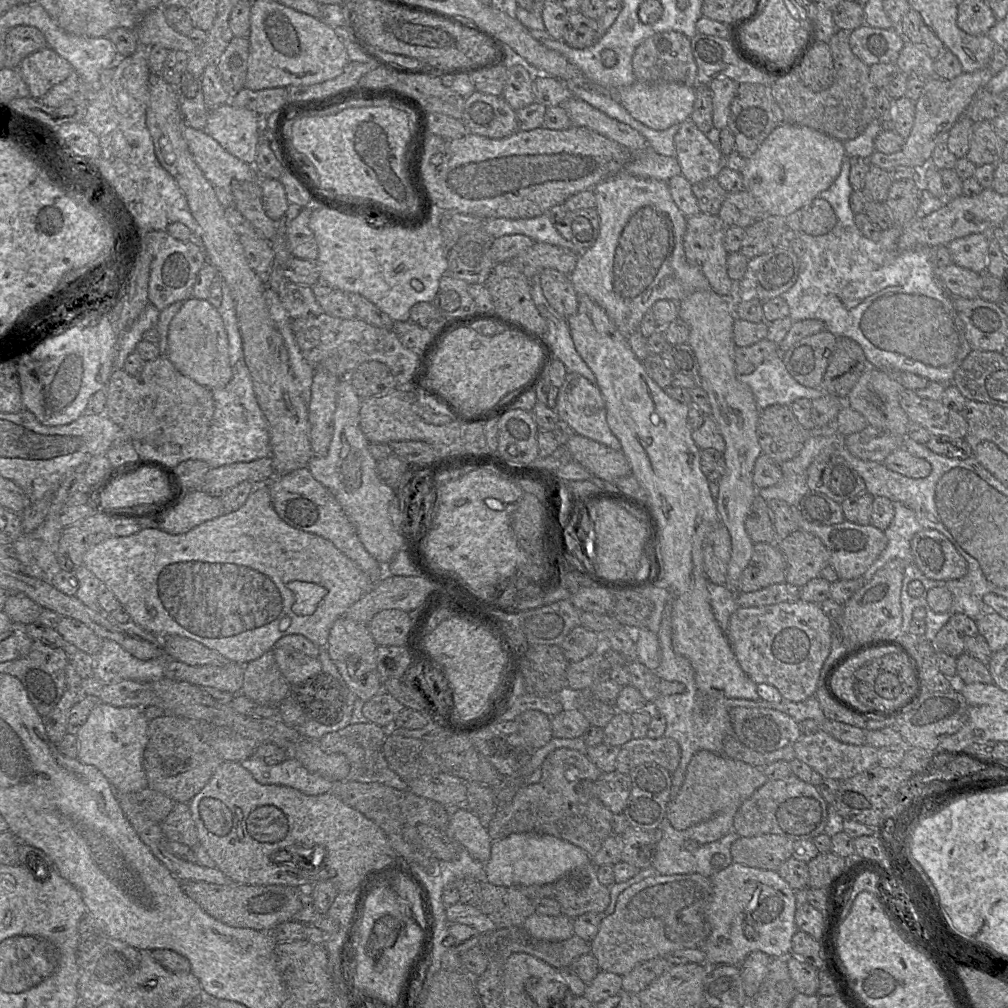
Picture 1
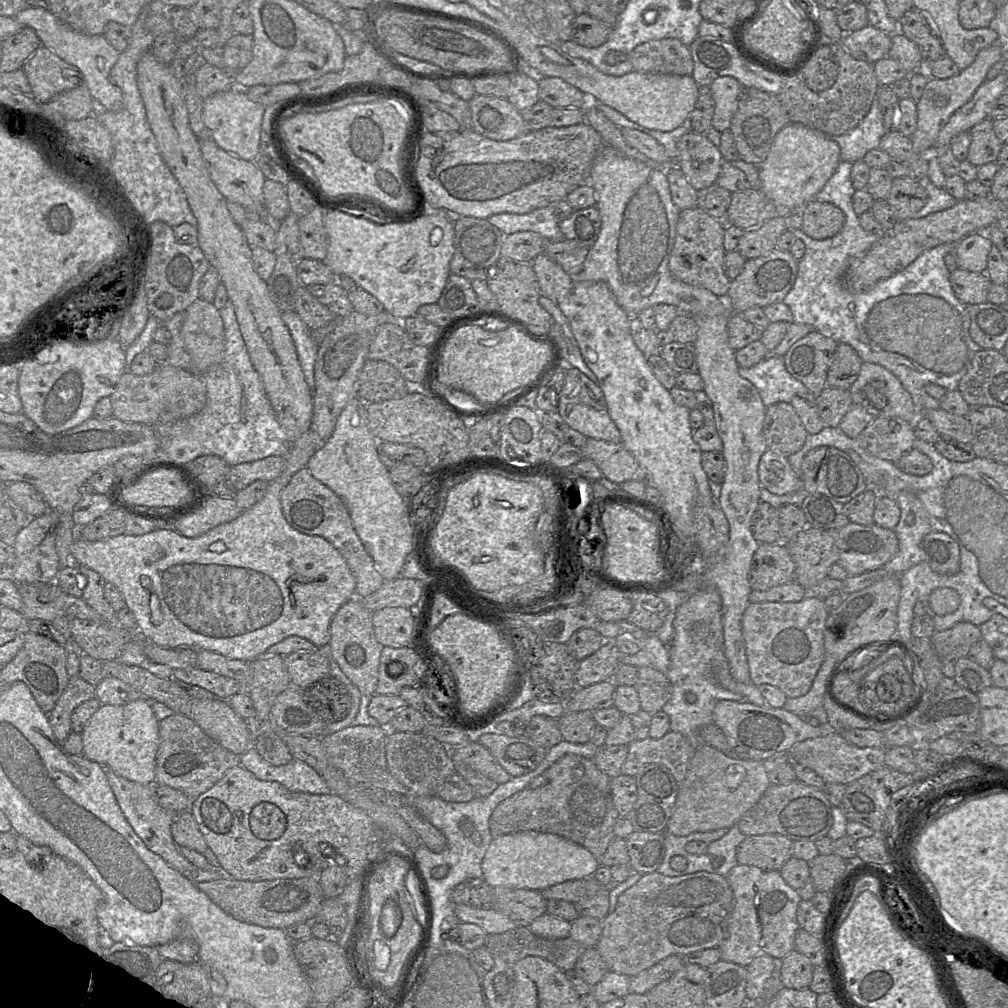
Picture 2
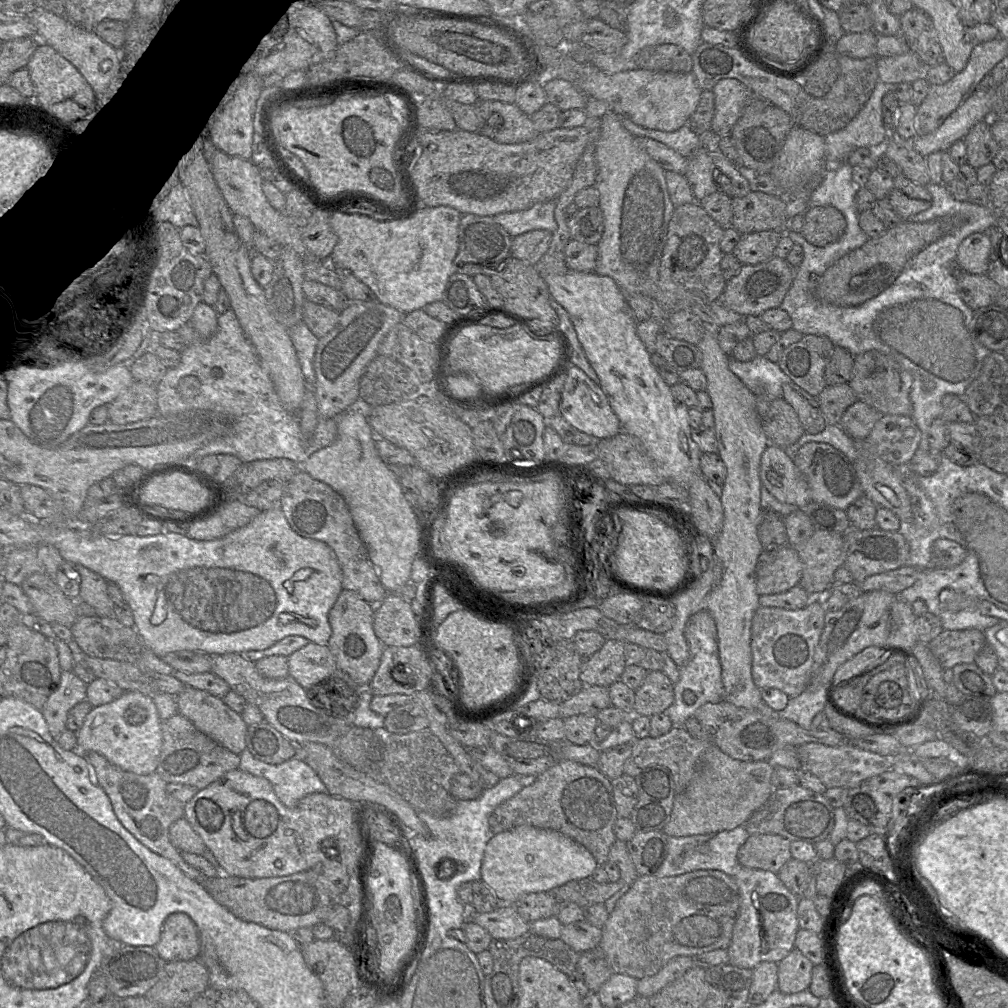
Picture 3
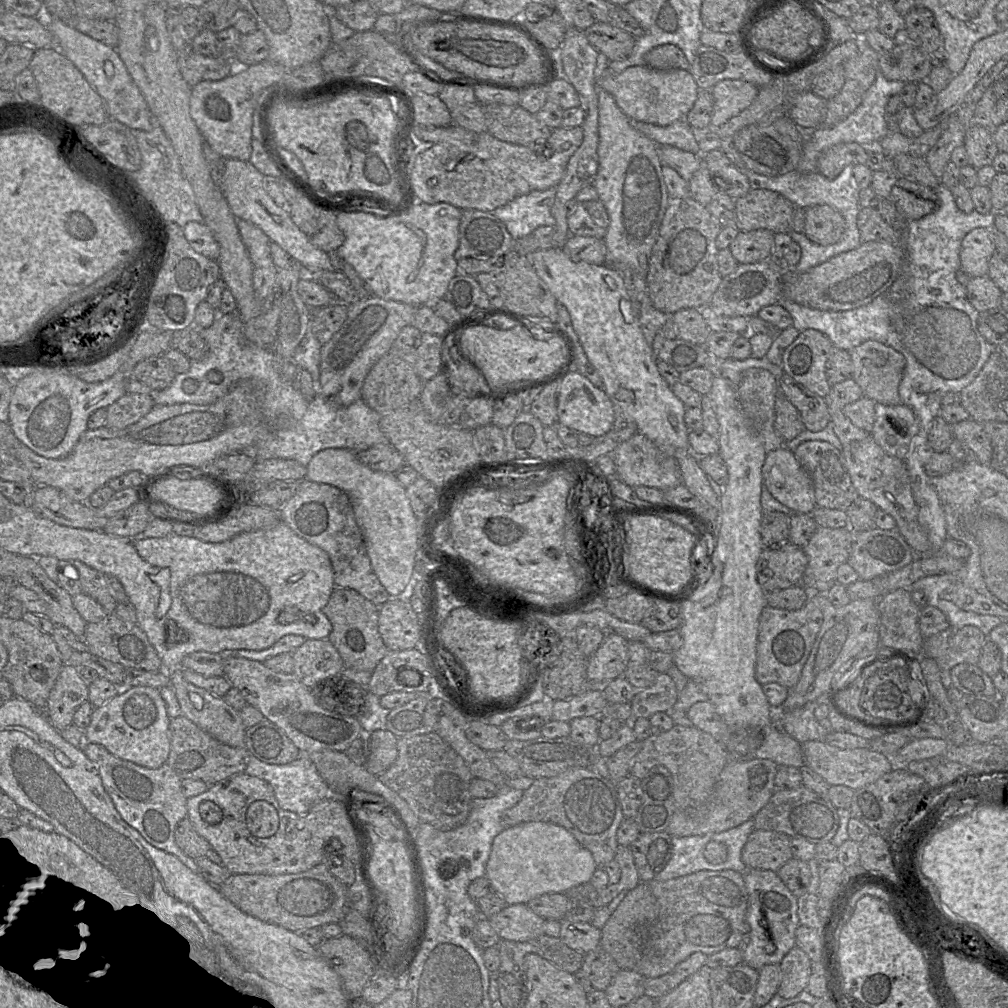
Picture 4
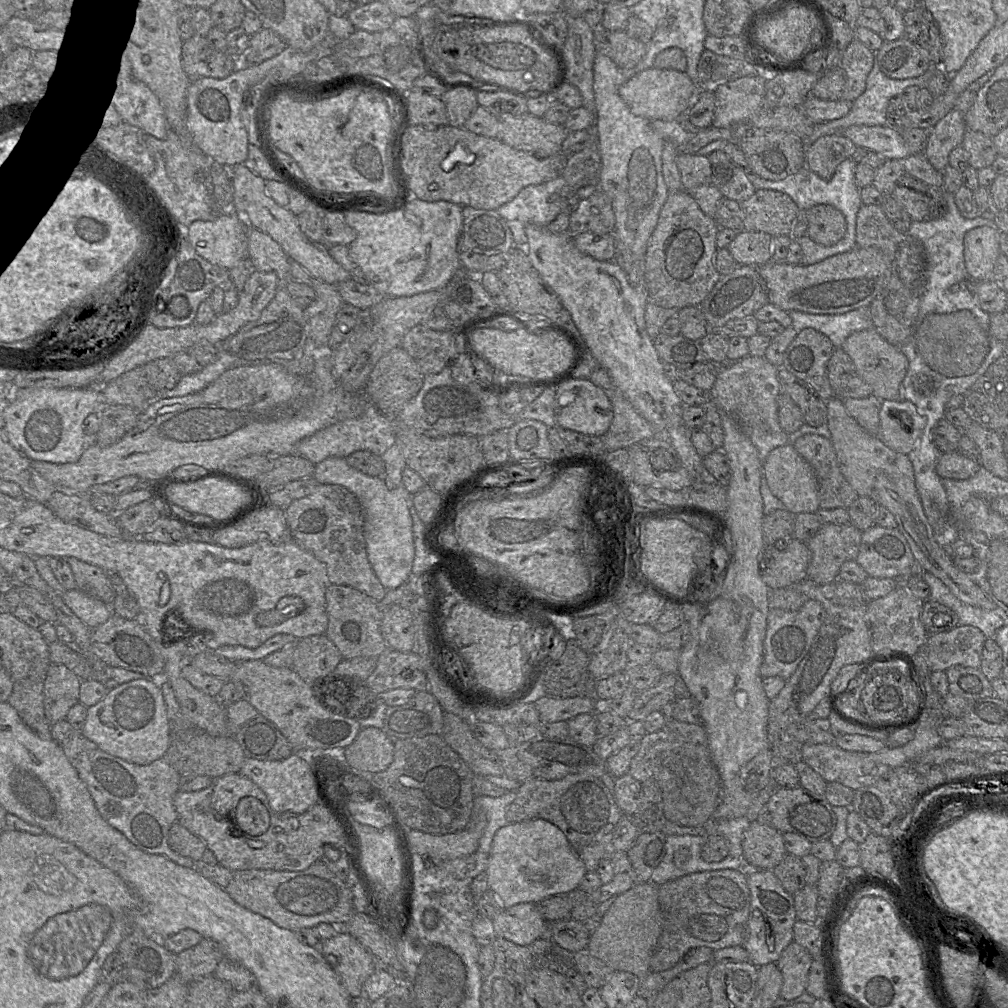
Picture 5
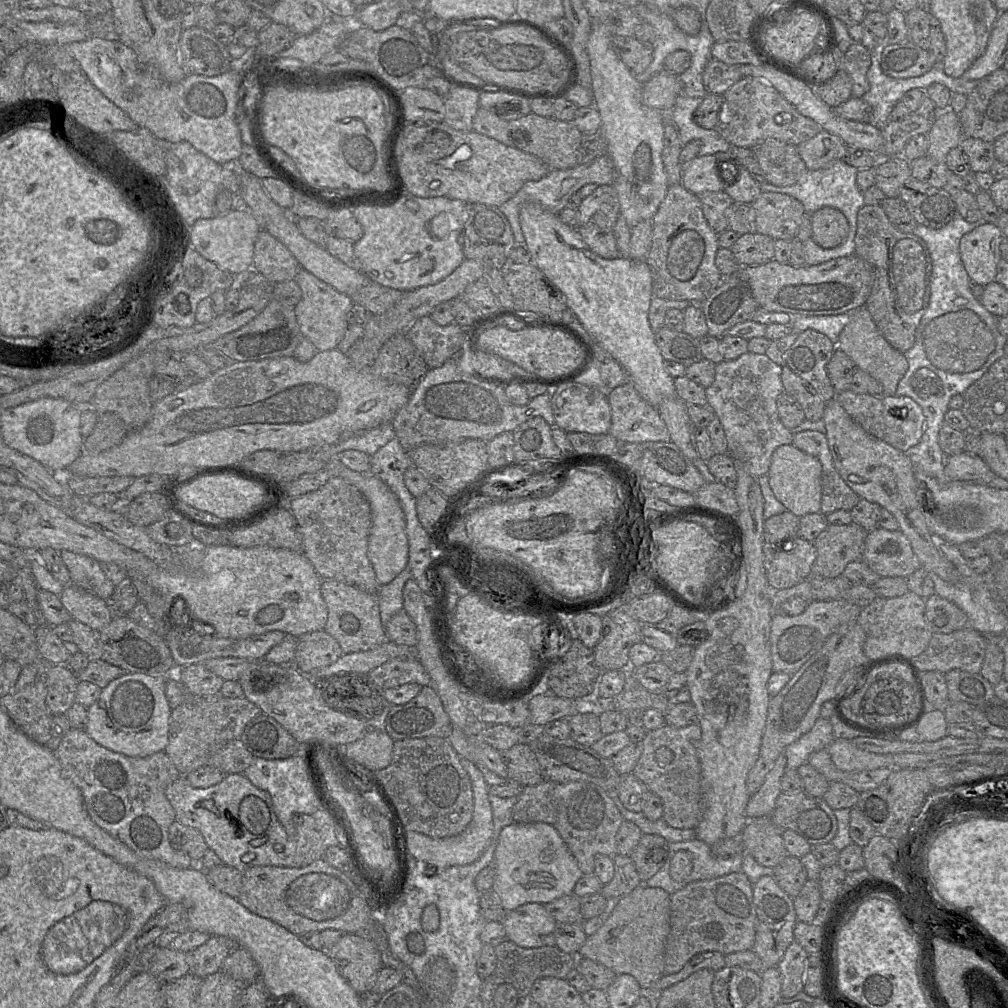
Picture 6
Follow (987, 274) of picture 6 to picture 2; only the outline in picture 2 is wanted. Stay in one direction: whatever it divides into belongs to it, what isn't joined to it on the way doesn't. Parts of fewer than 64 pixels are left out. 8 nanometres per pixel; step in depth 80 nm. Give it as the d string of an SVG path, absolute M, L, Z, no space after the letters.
M986 230L976 231L964 237L955 244L958 269L986 273L992 246Z

